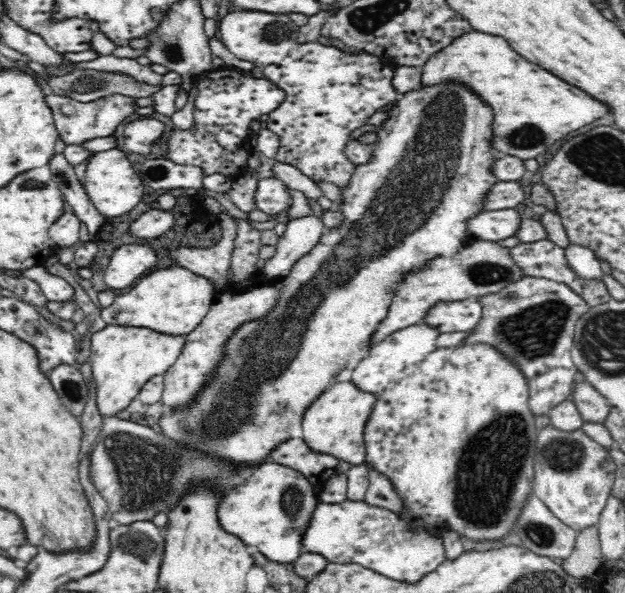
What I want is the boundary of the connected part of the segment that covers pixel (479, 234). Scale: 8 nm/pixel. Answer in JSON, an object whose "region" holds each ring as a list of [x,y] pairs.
{"region":[[[513,208],[482,211],[466,220],[466,232],[473,240],[502,240],[516,234],[520,218]]]}

